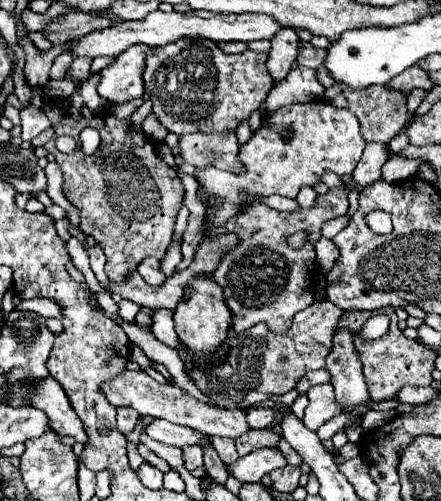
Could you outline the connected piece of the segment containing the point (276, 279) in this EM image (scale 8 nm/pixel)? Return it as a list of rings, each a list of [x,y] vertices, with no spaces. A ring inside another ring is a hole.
[[[330,189],[326,195],[316,197],[312,209],[302,209],[298,213],[282,213],[270,209],[264,203],[254,203],[240,215],[240,219],[230,219],[224,227],[210,227],[206,235],[218,235],[224,231],[234,231],[240,235],[240,245],[228,253],[212,279],[222,287],[224,301],[230,303],[234,333],[242,333],[256,323],[266,323],[270,331],[284,333],[292,327],[296,313],[304,311],[314,303],[312,271],[316,269],[314,245],[322,235],[322,223],[336,219],[348,211],[348,199],[344,189]],[[296,231],[308,231],[308,243],[300,249],[288,245],[288,237]]]

